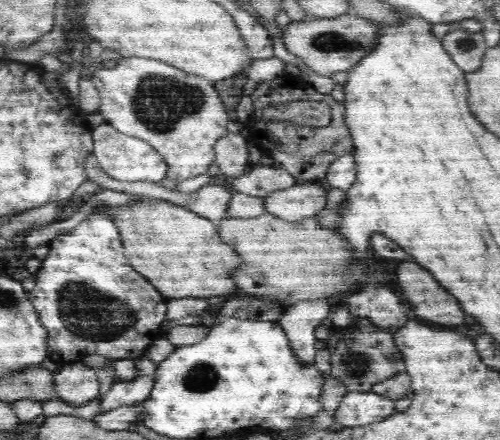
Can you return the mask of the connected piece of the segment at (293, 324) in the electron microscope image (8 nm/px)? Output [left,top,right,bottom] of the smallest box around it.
[278,297,332,364]

